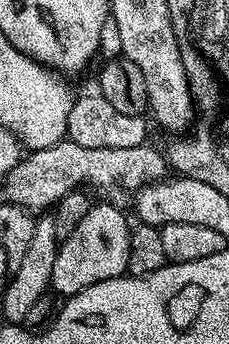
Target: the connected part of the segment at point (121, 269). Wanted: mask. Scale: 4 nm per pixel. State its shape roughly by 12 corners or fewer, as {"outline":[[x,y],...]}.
{"outline":[[92,211],[62,238],[50,288],[122,277],[129,224]]}

